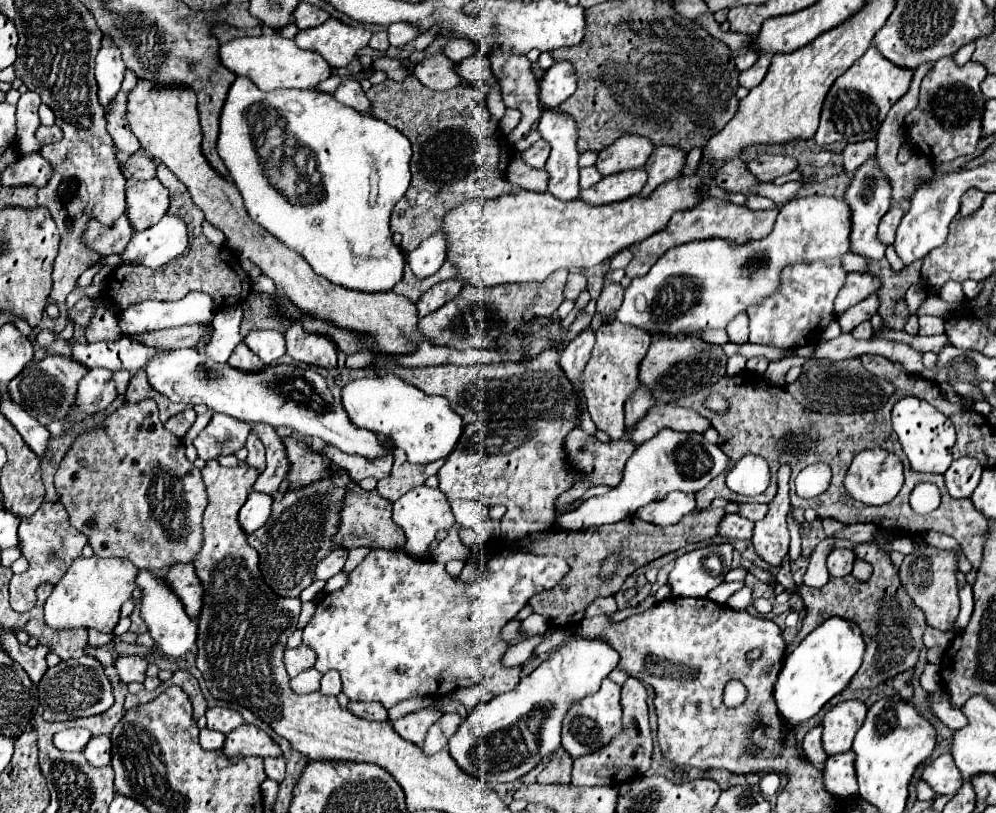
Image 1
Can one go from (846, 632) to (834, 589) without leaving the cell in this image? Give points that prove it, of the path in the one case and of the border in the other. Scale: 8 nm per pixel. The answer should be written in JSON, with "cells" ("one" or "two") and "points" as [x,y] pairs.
{"cells":"two","points":[[807,637],[823,622],[834,617],[844,618],[856,624],[865,641],[863,663],[859,670]]}

